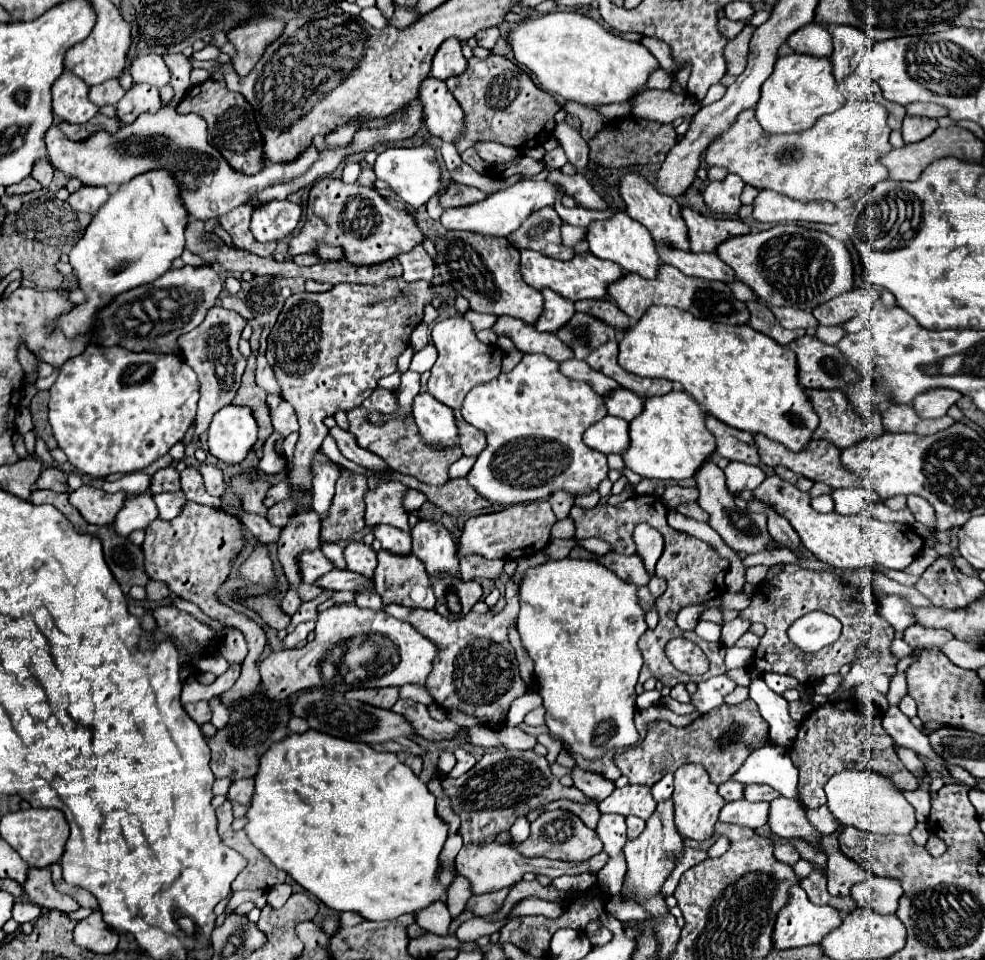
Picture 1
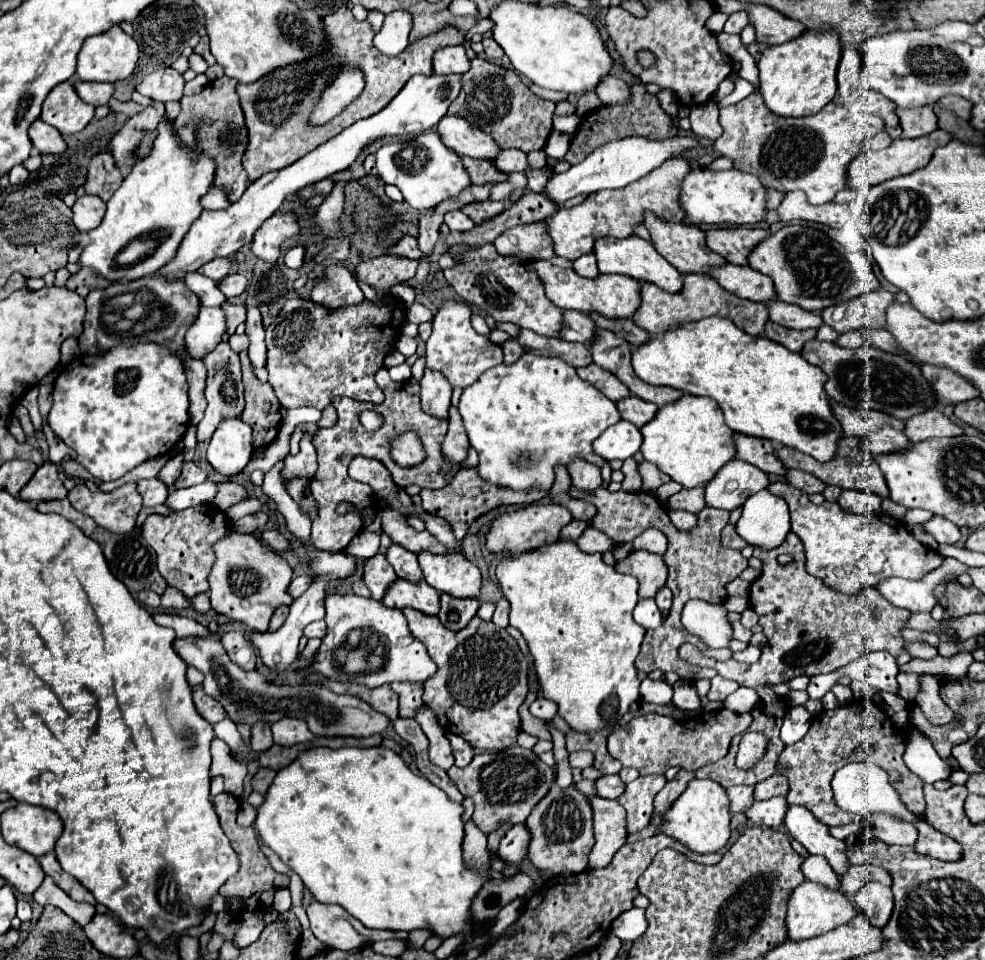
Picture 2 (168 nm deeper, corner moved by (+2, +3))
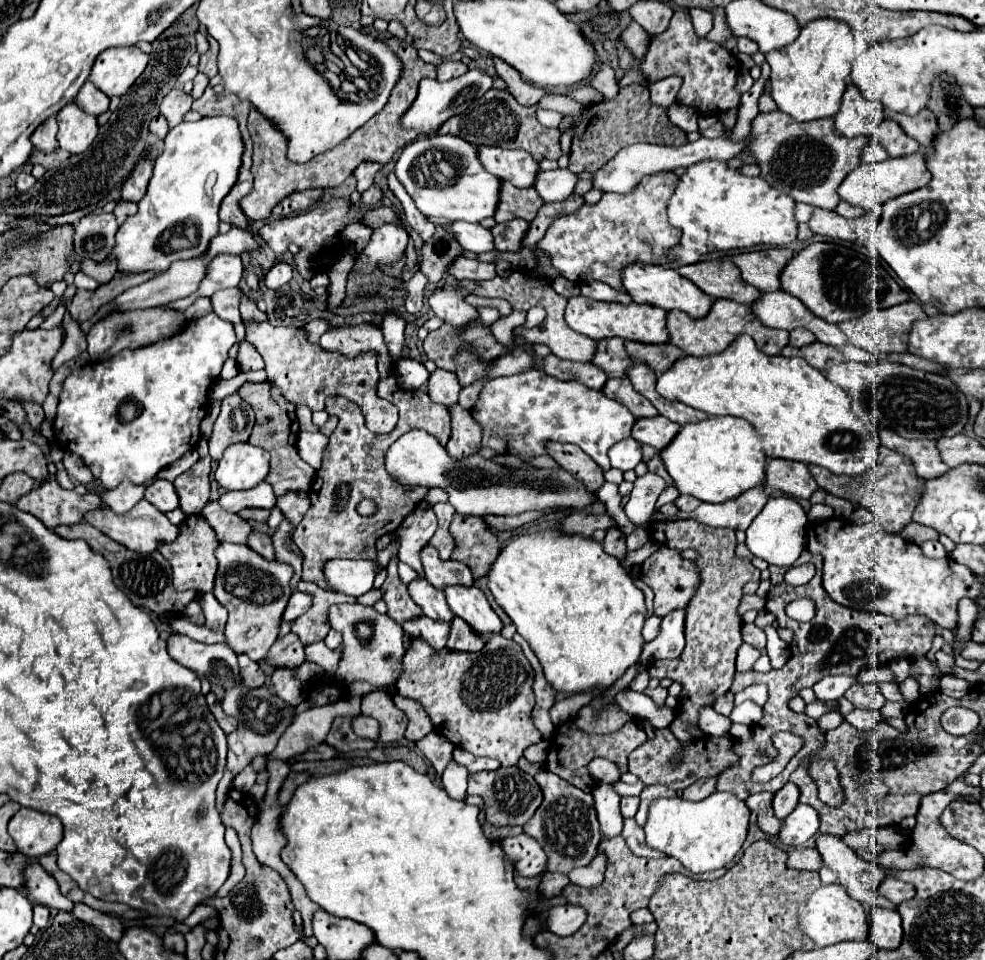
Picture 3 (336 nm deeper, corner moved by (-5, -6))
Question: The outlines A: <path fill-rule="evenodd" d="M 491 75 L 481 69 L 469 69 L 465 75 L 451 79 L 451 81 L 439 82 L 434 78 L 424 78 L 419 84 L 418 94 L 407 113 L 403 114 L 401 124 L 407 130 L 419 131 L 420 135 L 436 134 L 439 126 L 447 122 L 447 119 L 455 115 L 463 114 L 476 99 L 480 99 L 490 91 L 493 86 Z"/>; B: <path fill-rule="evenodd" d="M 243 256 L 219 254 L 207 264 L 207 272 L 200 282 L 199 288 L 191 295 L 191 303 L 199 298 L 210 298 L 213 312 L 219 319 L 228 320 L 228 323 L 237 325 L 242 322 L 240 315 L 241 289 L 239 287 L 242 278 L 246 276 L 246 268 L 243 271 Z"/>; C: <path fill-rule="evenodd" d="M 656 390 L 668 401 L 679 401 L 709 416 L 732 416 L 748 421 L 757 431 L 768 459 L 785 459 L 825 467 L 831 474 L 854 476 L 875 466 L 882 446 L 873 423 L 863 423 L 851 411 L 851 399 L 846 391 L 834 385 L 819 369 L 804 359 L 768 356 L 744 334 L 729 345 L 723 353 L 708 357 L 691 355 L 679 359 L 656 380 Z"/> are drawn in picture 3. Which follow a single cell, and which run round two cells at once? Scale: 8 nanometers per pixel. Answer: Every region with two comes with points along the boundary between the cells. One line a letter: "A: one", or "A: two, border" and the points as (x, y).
A: one
B: two, border (238, 286), (222, 288), (209, 297)
C: one

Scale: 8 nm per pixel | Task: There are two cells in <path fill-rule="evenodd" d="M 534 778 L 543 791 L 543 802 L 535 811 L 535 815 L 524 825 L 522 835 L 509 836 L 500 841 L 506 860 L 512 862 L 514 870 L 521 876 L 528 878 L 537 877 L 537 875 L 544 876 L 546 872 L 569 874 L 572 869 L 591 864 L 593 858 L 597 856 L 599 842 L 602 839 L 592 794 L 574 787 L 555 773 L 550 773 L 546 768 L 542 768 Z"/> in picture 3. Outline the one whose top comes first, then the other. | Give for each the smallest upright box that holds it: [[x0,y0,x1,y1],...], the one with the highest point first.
[[523,768,602,874],[500,833,548,877]]

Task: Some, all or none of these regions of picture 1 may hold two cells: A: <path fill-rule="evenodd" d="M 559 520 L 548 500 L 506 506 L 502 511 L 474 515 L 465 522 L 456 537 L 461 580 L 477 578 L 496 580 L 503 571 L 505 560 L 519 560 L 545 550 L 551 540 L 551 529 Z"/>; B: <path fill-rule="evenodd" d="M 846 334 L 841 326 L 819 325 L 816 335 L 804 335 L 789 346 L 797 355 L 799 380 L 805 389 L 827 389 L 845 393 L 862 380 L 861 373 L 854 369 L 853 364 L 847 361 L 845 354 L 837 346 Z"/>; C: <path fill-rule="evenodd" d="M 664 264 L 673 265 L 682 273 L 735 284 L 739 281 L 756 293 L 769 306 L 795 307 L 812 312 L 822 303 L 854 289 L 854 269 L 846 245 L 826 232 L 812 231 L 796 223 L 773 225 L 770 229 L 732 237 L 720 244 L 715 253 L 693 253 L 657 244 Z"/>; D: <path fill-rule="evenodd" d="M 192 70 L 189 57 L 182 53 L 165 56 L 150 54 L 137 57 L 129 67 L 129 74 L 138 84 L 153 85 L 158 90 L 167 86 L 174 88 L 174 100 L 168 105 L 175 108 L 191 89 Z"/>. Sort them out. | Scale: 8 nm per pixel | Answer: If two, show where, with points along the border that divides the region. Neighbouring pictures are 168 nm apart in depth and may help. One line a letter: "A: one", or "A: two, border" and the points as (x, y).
A: two, border (459, 558), (467, 553), (477, 553), (486, 558), (504, 560)
B: two, border (814, 336), (817, 336), (823, 342), (836, 346)
C: two, border (716, 254), (733, 270), (738, 280)
D: two, border (163, 56), (162, 58), (169, 68), (171, 85)

